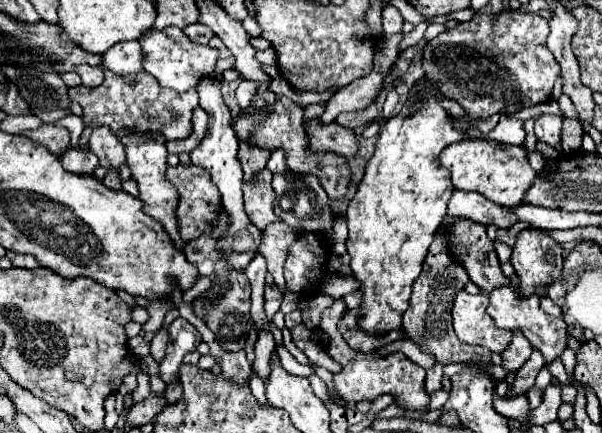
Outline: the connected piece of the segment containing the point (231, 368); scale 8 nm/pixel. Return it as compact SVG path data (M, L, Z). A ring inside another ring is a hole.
M175 290L175 292L173 292L173 304L179 308L179 314L199 330L201 340L209 344L211 356L215 358L215 362L217 362L219 368L221 368L221 376L225 376L225 380L231 380L231 382L239 382L239 384L245 382L245 384L249 384L249 378L251 378L251 362L247 360L245 352L241 350L241 352L235 352L235 354L233 354L233 352L221 350L221 346L219 346L219 344L215 342L215 338L213 338L213 332L207 328L207 324L205 324L203 320L199 322L197 316L193 314L191 304L183 304L183 300L181 300L181 290Z

